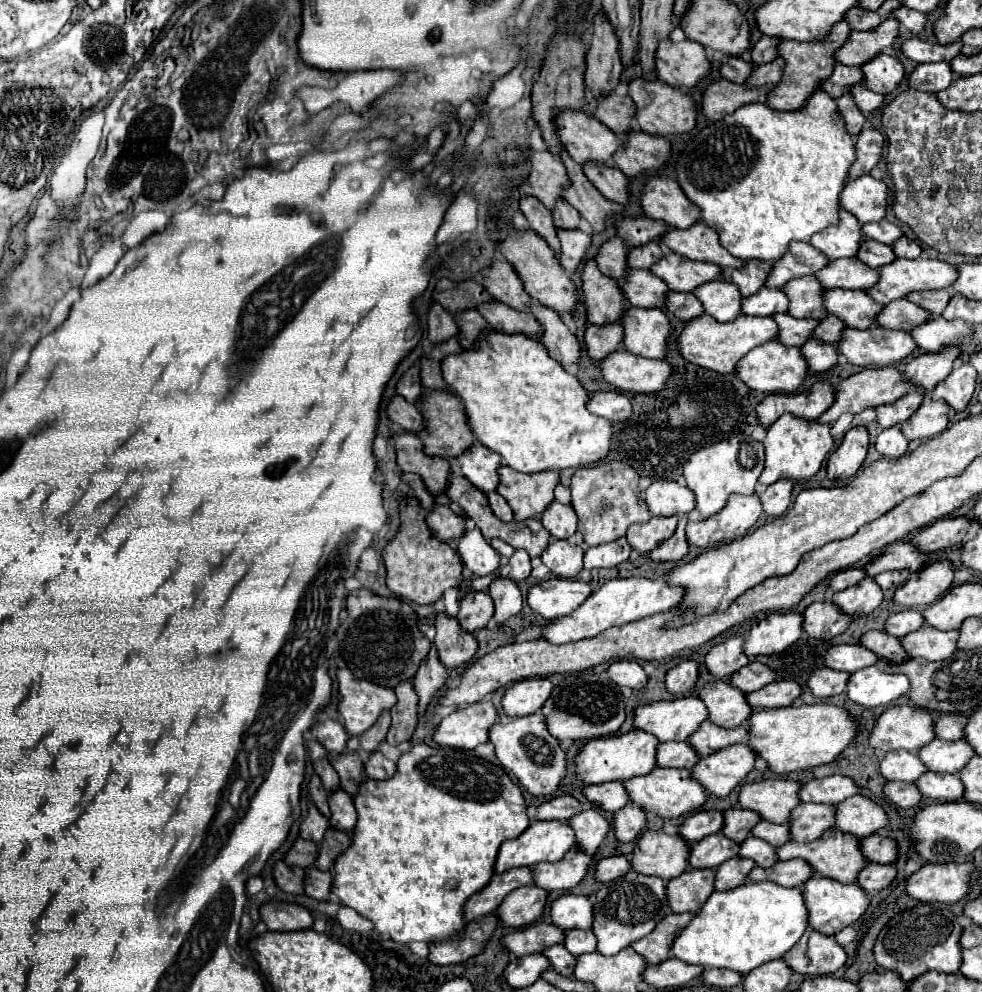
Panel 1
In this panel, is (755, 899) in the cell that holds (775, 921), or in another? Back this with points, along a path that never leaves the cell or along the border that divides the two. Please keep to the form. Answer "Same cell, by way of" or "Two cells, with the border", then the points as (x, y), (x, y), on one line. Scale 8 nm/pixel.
Same cell, by way of (765, 912)

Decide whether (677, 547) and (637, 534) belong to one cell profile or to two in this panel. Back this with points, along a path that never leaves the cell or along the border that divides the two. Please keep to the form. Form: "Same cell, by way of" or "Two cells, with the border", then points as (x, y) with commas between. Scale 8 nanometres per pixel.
Two cells, with the border (647, 555), (665, 540), (673, 537), (680, 517)

